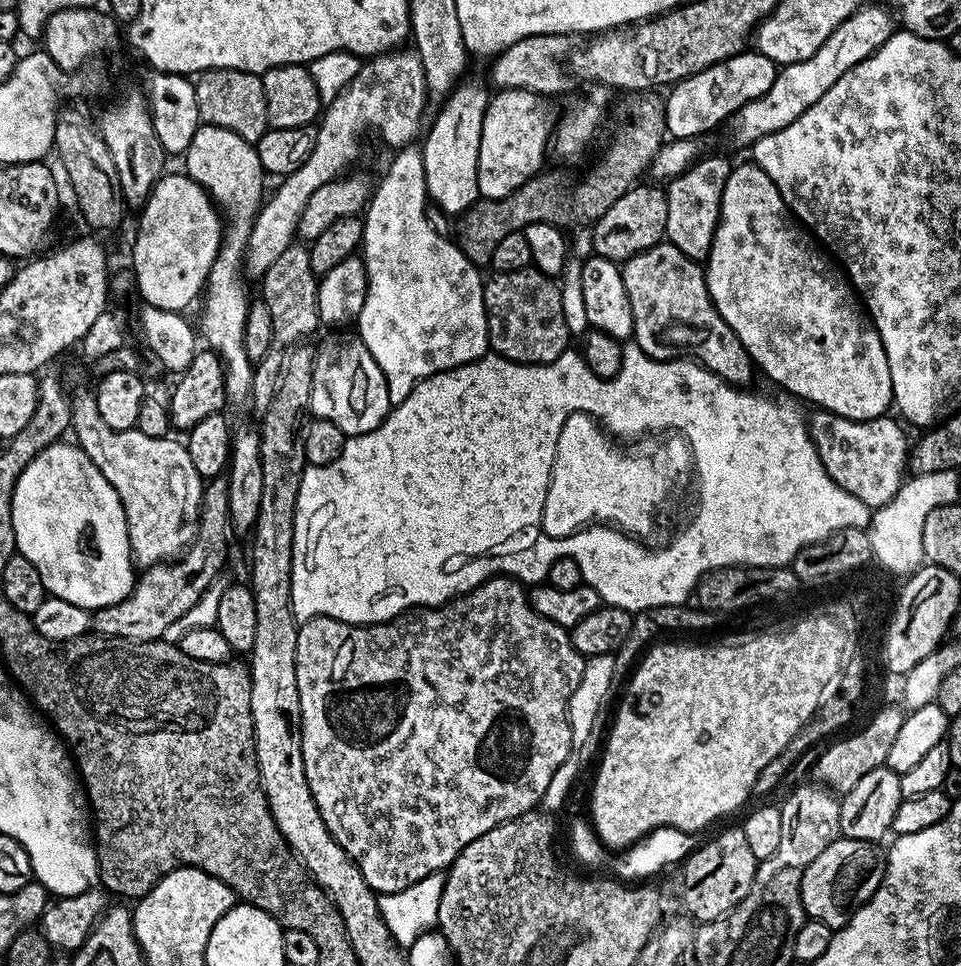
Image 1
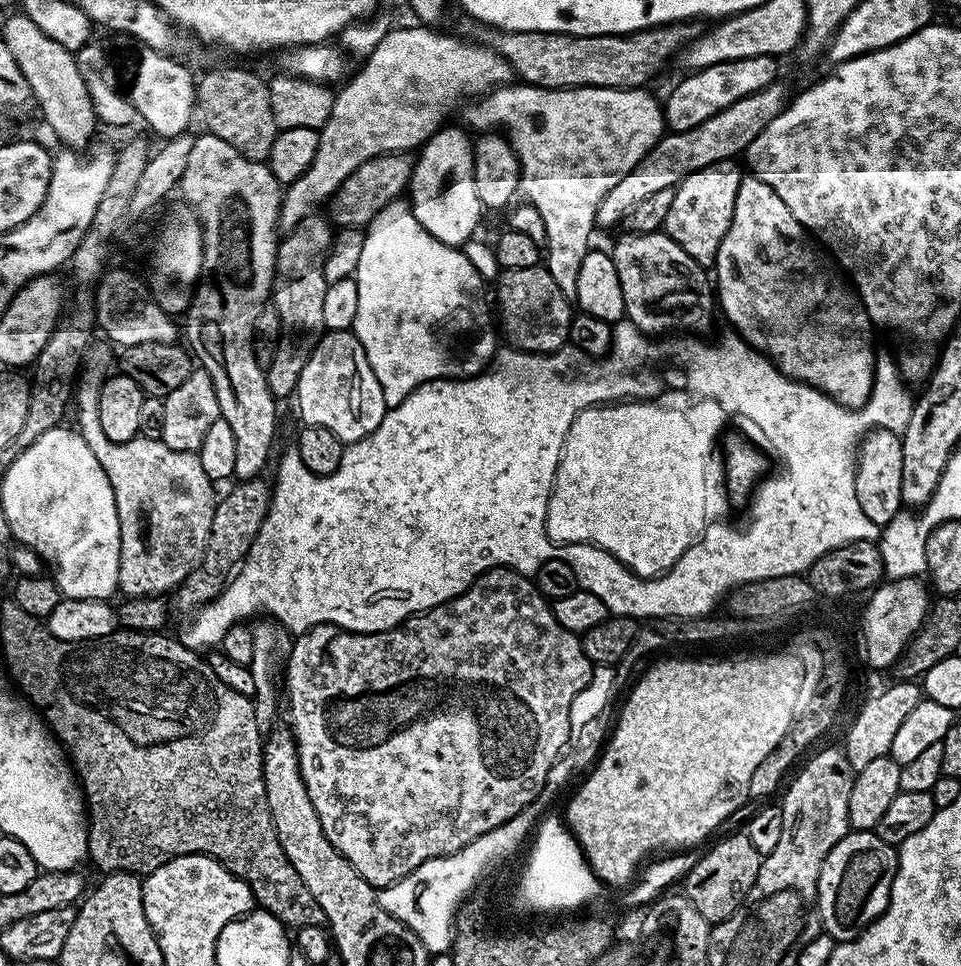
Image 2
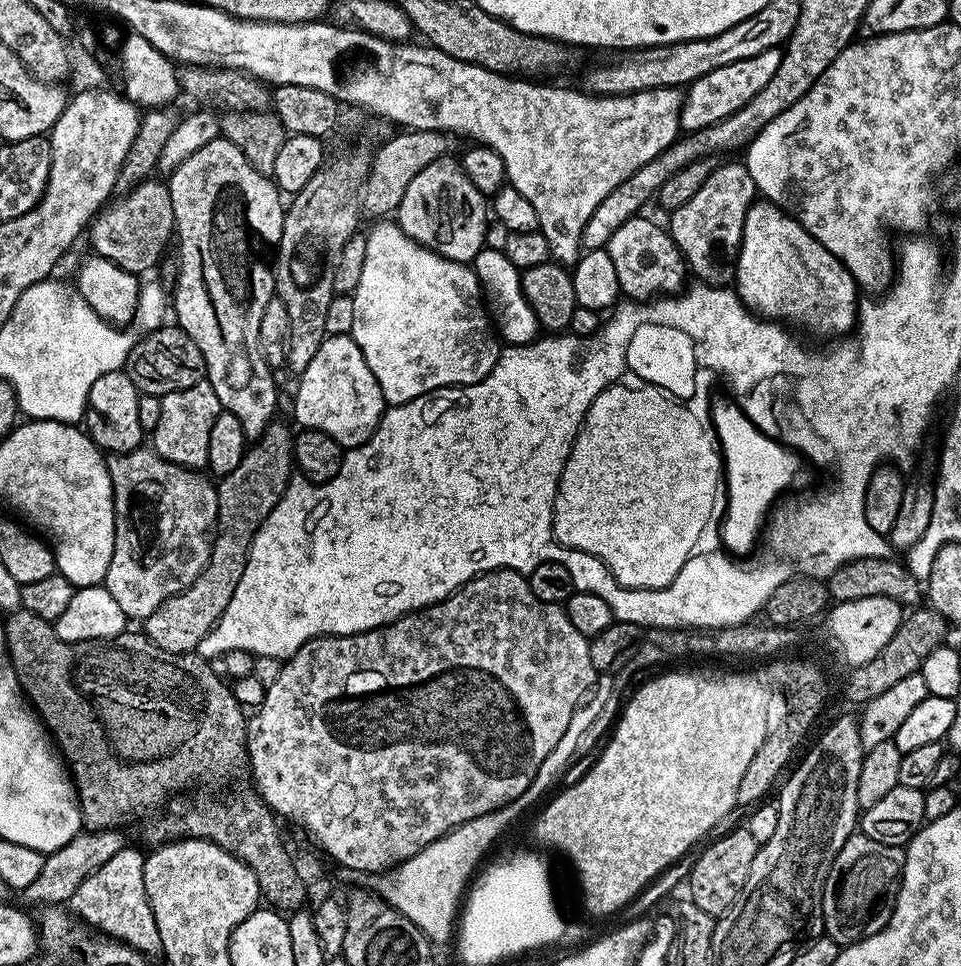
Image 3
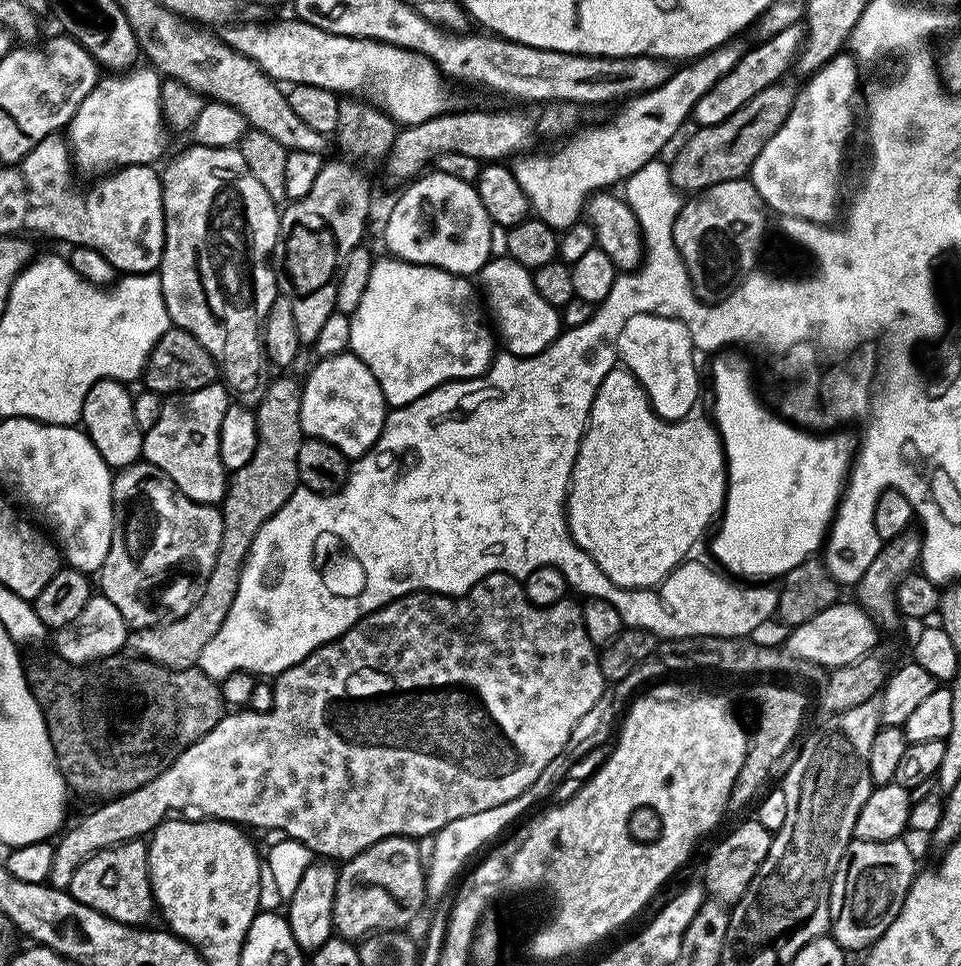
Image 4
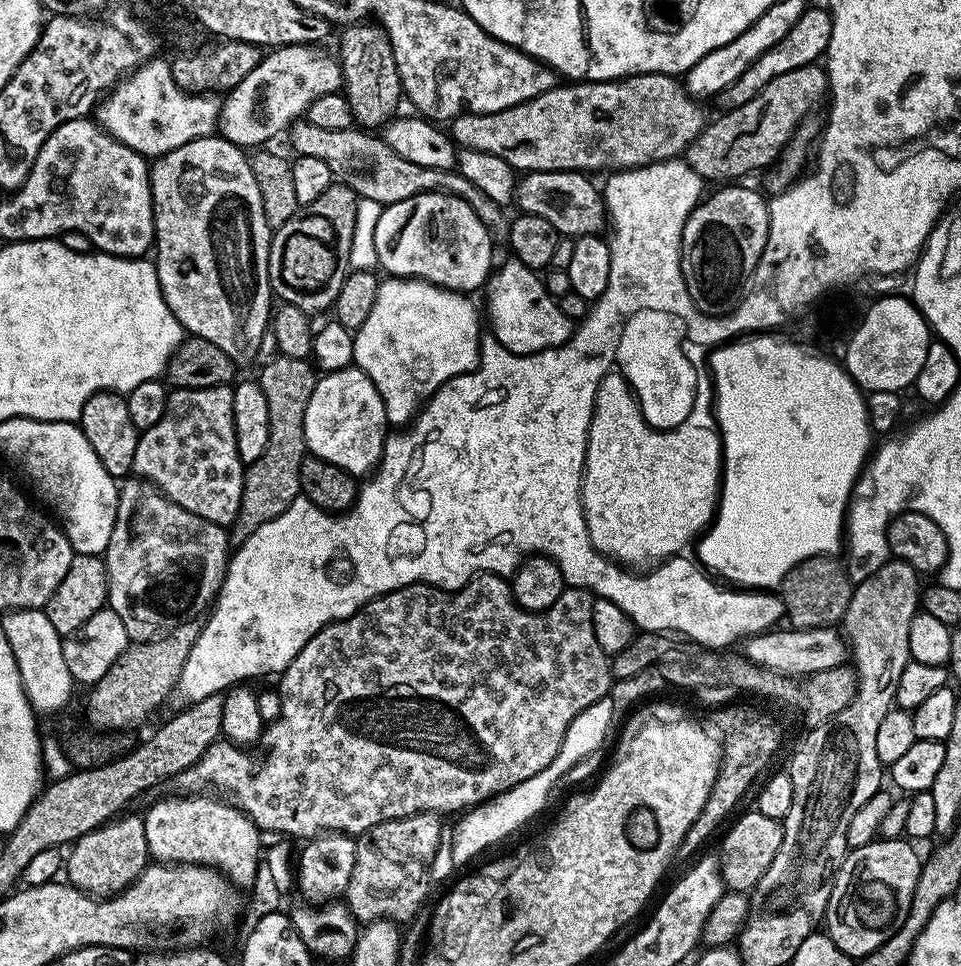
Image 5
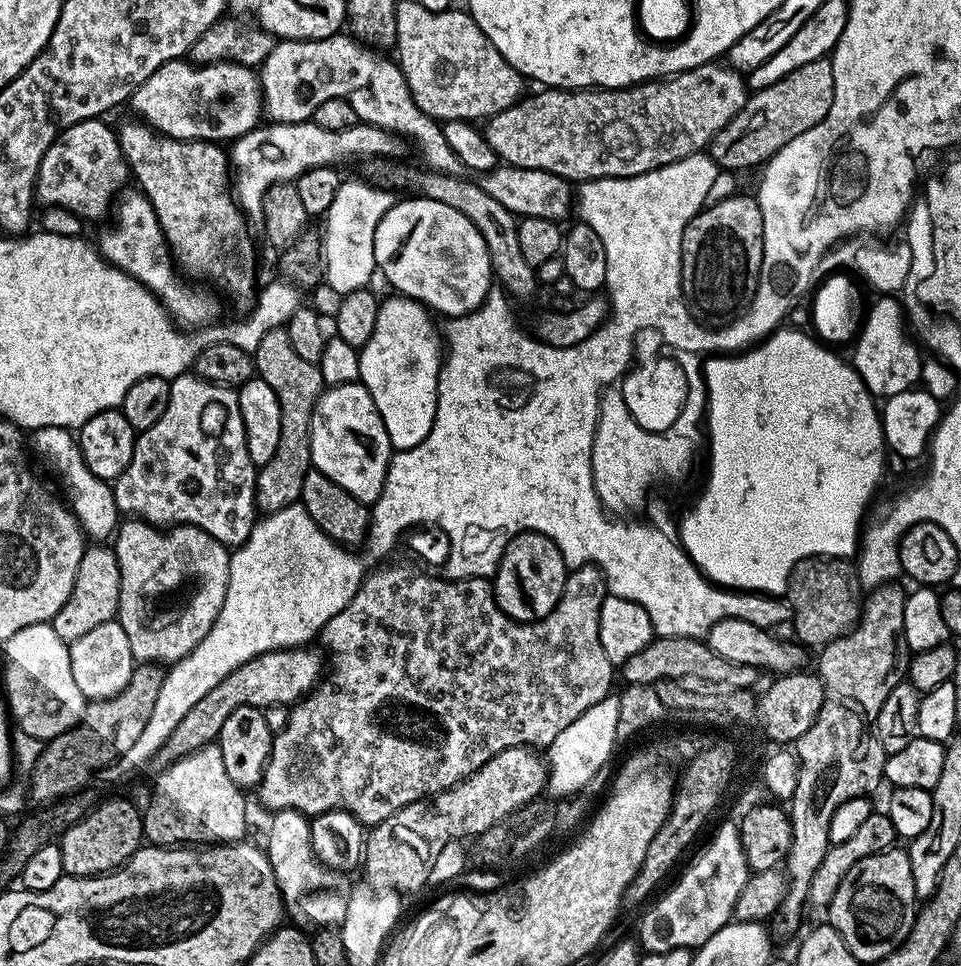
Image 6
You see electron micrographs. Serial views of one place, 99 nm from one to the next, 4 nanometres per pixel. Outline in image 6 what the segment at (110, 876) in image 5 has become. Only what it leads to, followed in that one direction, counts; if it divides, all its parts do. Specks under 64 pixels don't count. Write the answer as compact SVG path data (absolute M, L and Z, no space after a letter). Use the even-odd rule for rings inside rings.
M104 800L84 813L82 819L65 828L58 843L66 876L102 876L122 867L141 848L144 818L141 809L128 800Z

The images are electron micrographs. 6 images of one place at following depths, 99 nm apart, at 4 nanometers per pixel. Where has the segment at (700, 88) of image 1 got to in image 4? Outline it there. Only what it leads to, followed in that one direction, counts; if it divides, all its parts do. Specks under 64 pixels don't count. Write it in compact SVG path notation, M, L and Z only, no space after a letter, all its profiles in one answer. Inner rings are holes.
M795 24L786 26L786 30L774 34L769 40L760 40L753 48L749 47L734 66L734 70L718 78L718 82L714 82L714 86L710 86L710 90L706 90L702 98L698 98L698 102L692 107L691 119L697 120L695 123L700 126L722 122L730 118L734 110L742 110L742 106L746 106L746 102L750 102L754 94L766 90L771 84L783 81L787 77L784 75L788 68L790 72L795 65L796 55L800 53L800 45L804 43L805 35L805 29L800 24Z

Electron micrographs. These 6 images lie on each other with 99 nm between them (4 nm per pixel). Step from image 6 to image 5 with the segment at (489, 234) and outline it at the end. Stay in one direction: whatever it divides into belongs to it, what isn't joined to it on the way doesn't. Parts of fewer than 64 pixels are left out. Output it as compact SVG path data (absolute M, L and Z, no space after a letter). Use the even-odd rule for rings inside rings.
M301 118L287 129L286 136L292 139L293 153L296 156L319 158L330 166L333 177L350 190L354 190L360 200L369 200L380 205L406 202L406 198L414 198L427 192L446 192L449 196L461 196L478 214L482 226L494 238L504 238L508 234L509 213L498 202L490 202L474 182L467 180L460 171L430 170L430 166L418 166L418 162L406 162L399 154L394 154L390 146L379 135L369 134L359 127L346 130L322 130L320 126L309 124Z

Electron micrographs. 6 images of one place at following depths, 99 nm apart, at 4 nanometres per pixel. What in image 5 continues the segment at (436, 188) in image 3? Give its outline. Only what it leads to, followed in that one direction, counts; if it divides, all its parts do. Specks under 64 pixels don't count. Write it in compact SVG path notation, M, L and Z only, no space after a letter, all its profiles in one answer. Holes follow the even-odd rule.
M427 192L418 194L414 198L406 198L406 202L389 204L383 209L381 217L374 232L374 249L377 251L377 262L381 269L385 268L388 276L409 276L411 280L428 280L432 284L437 284L443 288L449 288L452 292L463 292L465 294L475 293L475 288L480 288L488 280L488 271L492 268L492 244L494 237L482 226L478 214L474 214L472 207L462 199L461 196L449 196L446 192ZM514 258L508 261L493 274L488 280L488 312L486 308L486 320L492 323L491 335L496 337L496 341L506 350L510 350L519 356L529 356L532 352L541 352L547 348L557 348L562 346L572 337L574 331L574 321L562 314L556 306L550 308L540 308L540 292L542 294L542 280L533 269L526 267L522 262Z

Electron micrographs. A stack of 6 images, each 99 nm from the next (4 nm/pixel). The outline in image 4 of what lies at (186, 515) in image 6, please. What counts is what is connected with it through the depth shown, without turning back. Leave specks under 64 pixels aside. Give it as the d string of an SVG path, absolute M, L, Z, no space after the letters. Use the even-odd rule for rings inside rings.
M220 382L202 386L202 390L169 395L162 406L162 414L158 414L158 422L144 433L143 459L158 466L186 498L199 504L219 505L228 492L230 473L222 462L220 435L222 417L229 403L230 393Z

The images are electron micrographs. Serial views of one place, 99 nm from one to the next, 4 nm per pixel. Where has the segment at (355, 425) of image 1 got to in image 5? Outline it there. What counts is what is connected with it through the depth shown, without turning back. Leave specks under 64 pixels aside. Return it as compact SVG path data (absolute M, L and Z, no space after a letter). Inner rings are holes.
M353 366L325 372L317 379L314 394L310 394L310 403L306 406L304 425L306 426L306 442L311 455L326 458L326 462L334 462L334 466L342 466L342 470L346 470L350 475L364 478L379 465L386 439L384 428L389 427L389 422L386 418L384 403L374 386L374 382L370 382L370 378L364 371Z

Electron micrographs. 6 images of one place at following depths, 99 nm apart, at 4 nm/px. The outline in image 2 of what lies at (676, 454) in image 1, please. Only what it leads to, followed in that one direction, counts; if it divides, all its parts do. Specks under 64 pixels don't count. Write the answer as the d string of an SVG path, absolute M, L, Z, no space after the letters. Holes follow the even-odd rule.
M627 399L623 402L609 402L607 404L595 404L593 408L582 410L574 418L574 422L570 422L570 428L566 430L566 438L562 442L562 450L560 457L556 463L556 475L552 477L552 493L548 499L548 509L546 510L546 518L544 519L544 529L546 534L552 540L553 545L561 544L593 544L596 548L606 550L614 558L618 558L618 562L622 562L636 576L646 576L655 578L662 575L663 572L669 572L676 565L678 558L682 558L682 554L686 554L686 550L690 550L690 546L699 540L700 535L704 532L706 525L709 523L708 517L708 452L704 449L704 444L700 441L701 433L694 427L688 425L688 420L684 420L684 416L680 416L680 412L668 412L668 408L651 408L648 404L640 404L637 400Z

